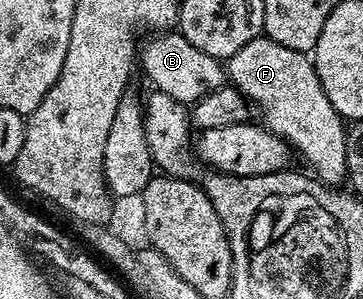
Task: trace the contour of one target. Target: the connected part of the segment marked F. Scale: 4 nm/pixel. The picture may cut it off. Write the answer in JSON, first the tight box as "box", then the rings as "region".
{"box":[227,34,347,186],"region":[[[262,34],[229,57],[227,76],[232,87],[261,107],[264,127],[286,140],[296,155],[305,156],[316,179],[326,186],[340,185],[340,180],[346,179],[347,124],[323,94],[319,74],[306,53],[287,50],[287,46],[279,46]]]}

